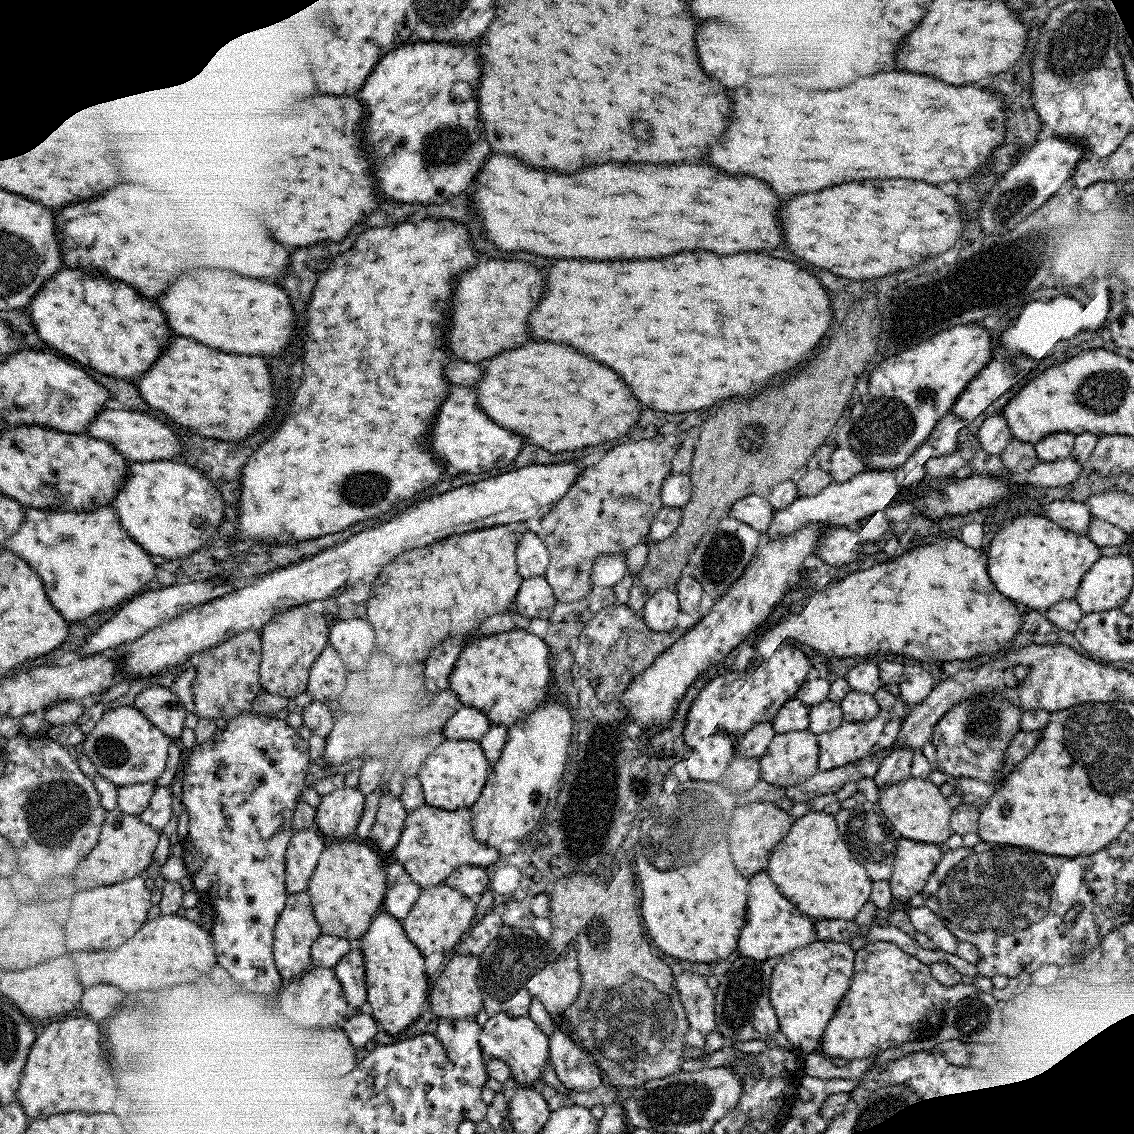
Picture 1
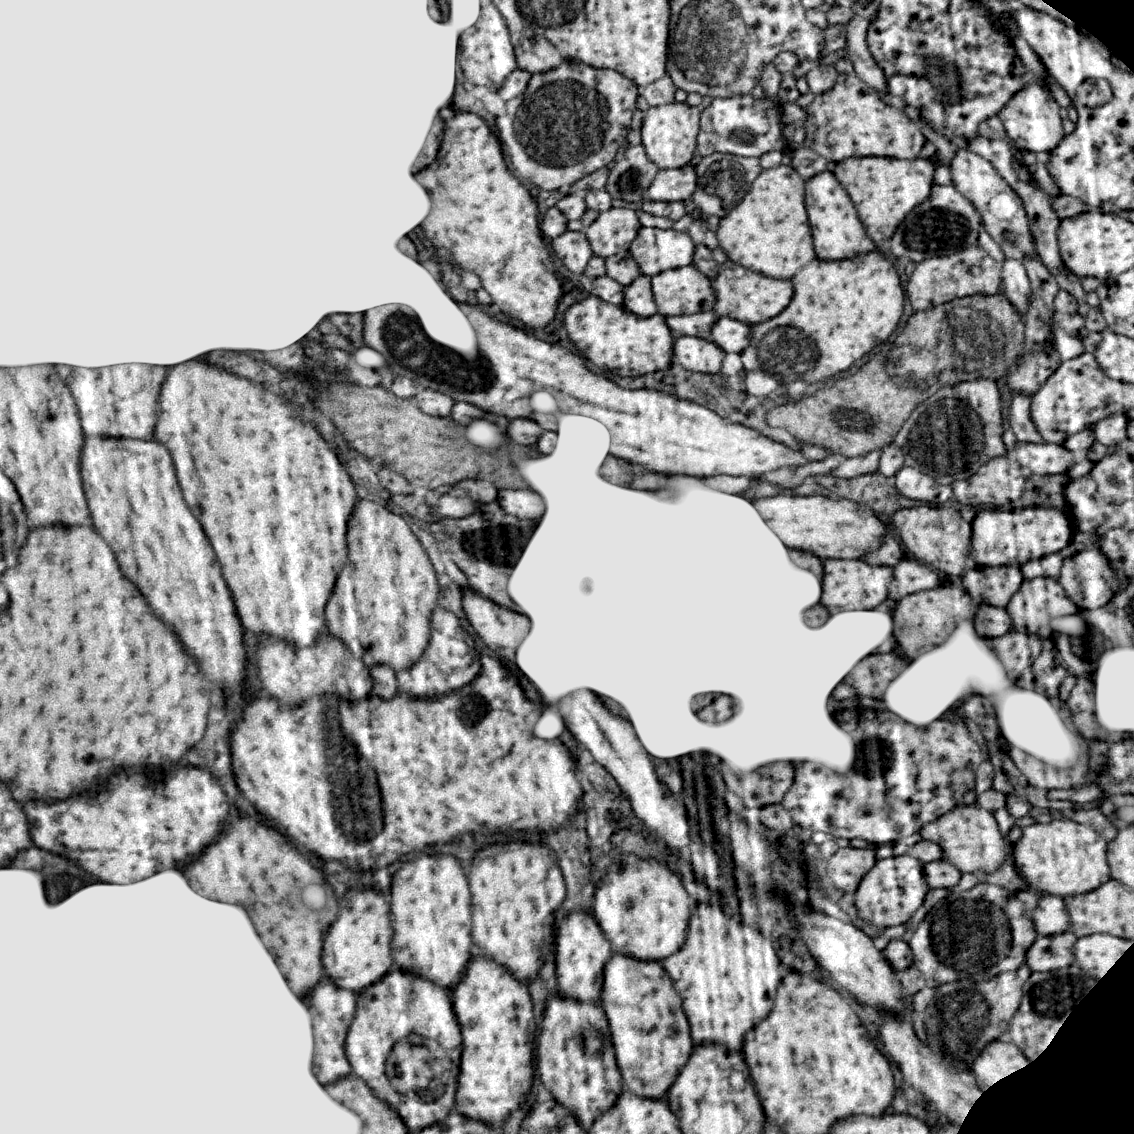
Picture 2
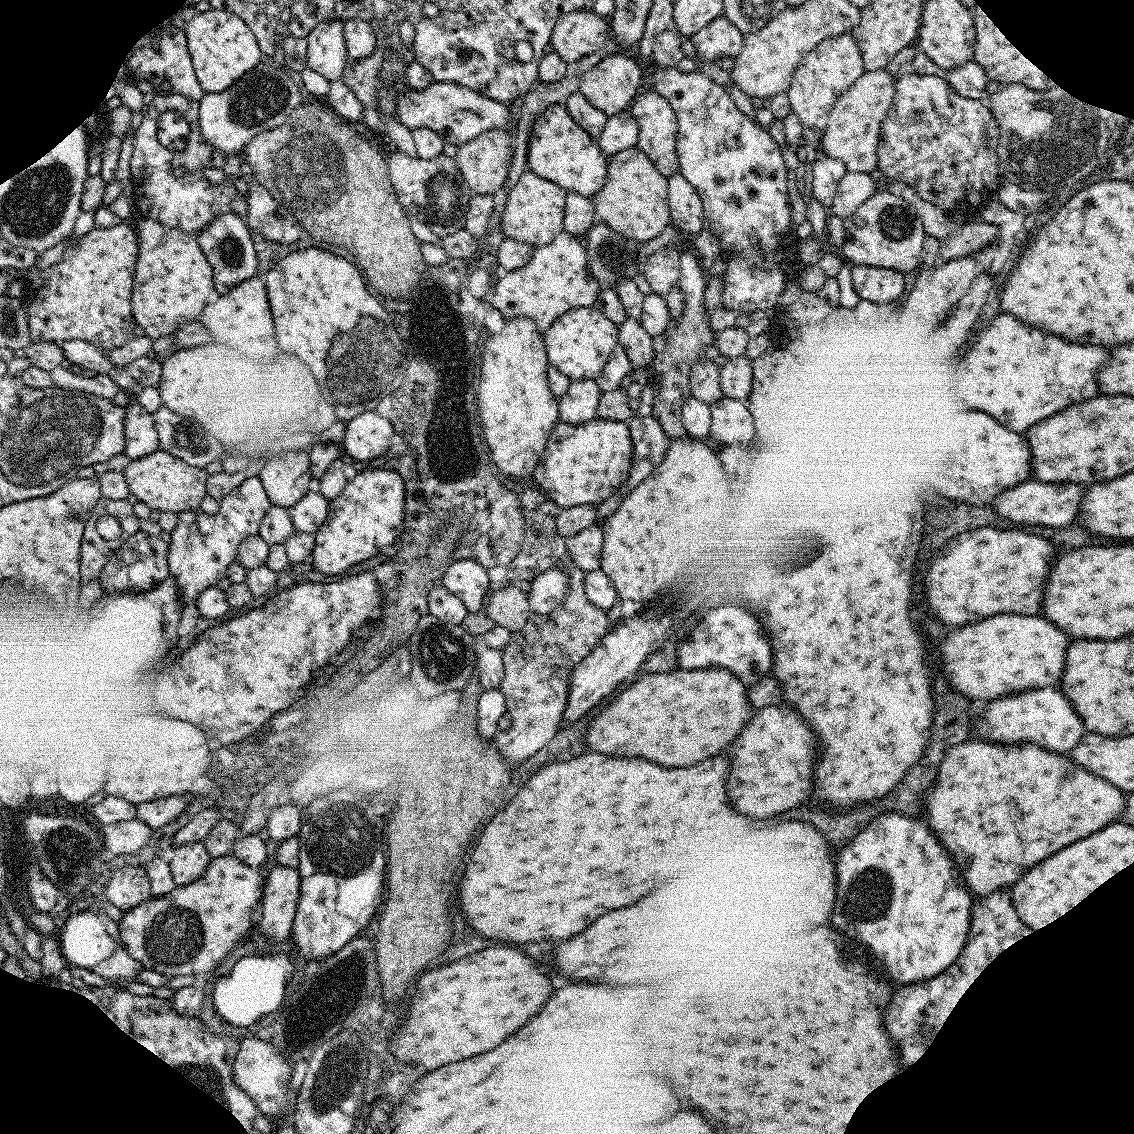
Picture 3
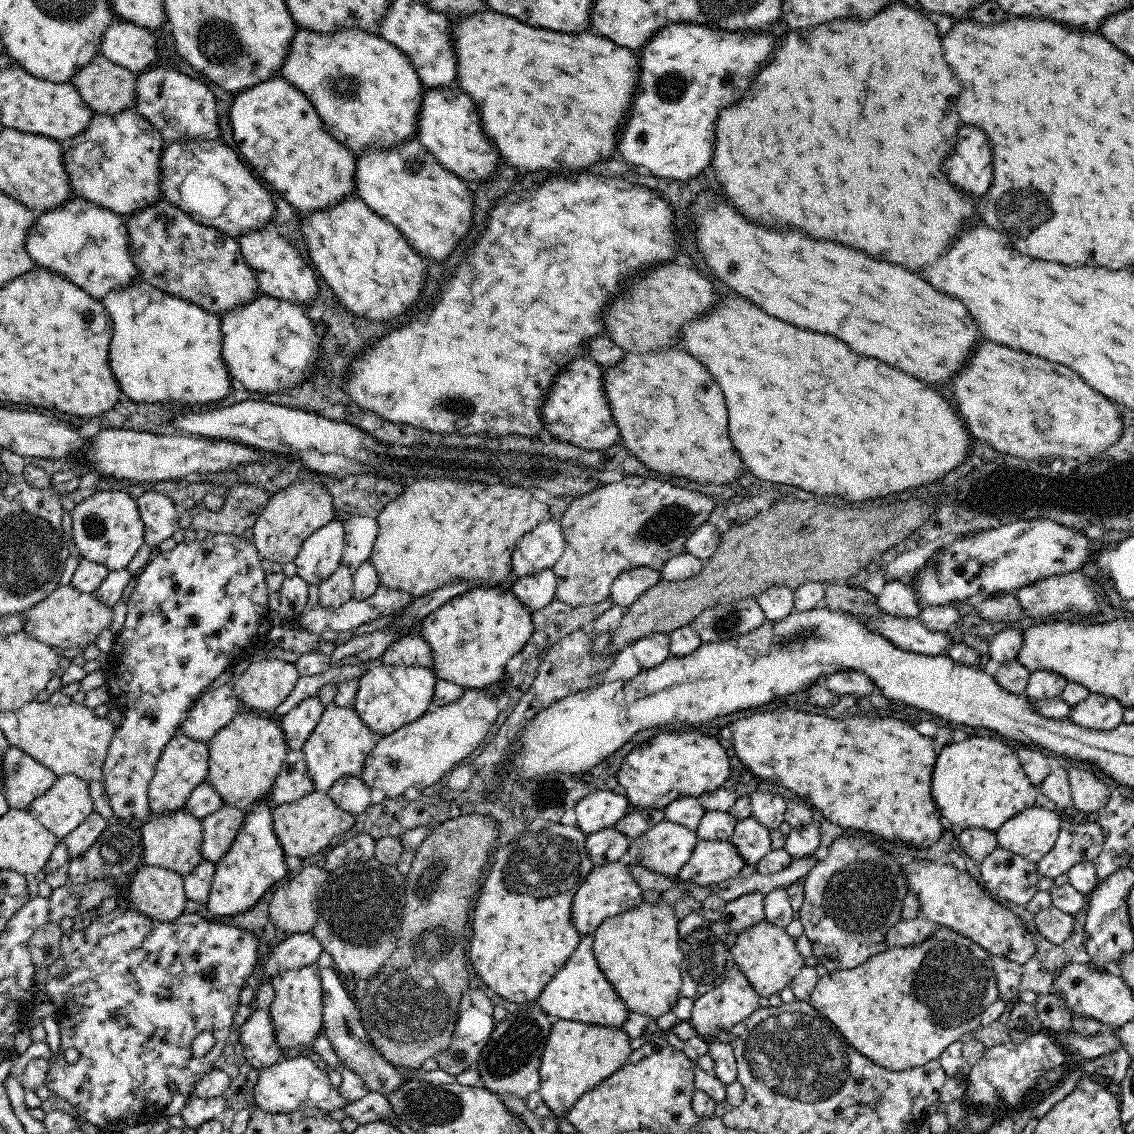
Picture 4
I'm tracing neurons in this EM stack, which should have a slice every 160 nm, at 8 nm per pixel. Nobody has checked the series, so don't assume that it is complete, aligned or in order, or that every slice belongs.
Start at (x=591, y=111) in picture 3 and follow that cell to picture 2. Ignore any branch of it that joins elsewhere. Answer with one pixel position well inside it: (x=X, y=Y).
(x=996, y=584)

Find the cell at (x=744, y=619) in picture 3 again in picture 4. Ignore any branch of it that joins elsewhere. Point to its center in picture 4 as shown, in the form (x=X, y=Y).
(x=576, y=411)

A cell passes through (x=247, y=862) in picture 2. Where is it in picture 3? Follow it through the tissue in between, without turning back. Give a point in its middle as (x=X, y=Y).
(x=998, y=811)

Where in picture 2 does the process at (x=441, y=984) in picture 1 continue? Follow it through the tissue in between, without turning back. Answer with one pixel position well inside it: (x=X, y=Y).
(x=998, y=481)

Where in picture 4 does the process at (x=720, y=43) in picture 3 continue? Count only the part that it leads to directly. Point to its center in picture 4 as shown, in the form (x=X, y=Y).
(x=26, y=779)

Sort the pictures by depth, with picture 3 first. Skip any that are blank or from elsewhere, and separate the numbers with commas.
3, 1, 4, 2

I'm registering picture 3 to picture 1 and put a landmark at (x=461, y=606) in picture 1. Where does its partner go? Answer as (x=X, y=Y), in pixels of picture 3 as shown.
(x=641, y=502)

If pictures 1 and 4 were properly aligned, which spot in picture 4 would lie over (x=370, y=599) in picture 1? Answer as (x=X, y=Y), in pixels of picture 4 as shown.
(x=391, y=501)

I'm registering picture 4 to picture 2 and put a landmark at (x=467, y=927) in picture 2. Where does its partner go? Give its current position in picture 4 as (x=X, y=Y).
(x=405, y=230)

